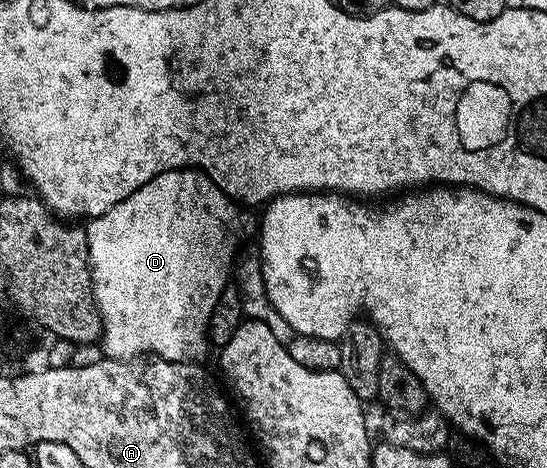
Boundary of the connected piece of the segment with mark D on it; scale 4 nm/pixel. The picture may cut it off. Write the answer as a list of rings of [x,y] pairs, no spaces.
[[[195,168],[187,170],[167,170],[154,180],[142,184],[126,200],[114,204],[105,214],[91,219],[87,223],[88,231],[88,263],[92,269],[92,291],[94,300],[100,309],[100,319],[104,321],[104,333],[102,335],[102,351],[105,358],[117,358],[118,360],[136,360],[141,356],[151,356],[153,358],[164,358],[167,362],[194,362],[199,363],[200,357],[207,350],[210,350],[208,338],[208,325],[211,314],[221,302],[221,294],[224,293],[225,286],[229,285],[230,275],[234,270],[234,259],[236,245],[240,242],[240,210],[241,207],[227,198],[225,194],[208,179],[205,174]]]

